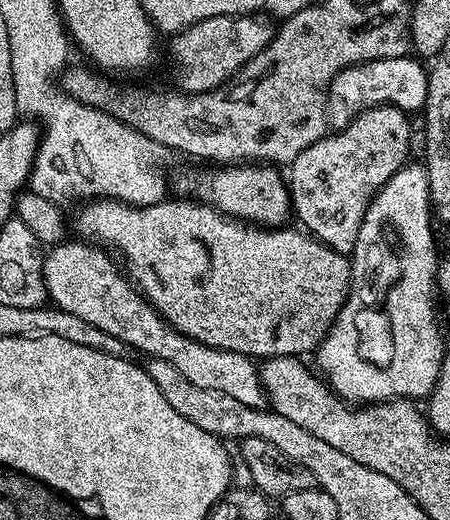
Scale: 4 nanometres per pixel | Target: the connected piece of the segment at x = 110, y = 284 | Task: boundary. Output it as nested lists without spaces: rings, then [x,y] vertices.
[[[89,241],[76,242],[59,243],[44,252],[41,268],[45,294],[52,306],[103,329],[104,333],[125,342],[134,352],[142,351],[149,359],[171,361],[171,365],[175,365],[175,369],[179,369],[179,373],[183,373],[183,377],[199,389],[227,393],[227,397],[235,397],[235,401],[243,405],[266,406],[267,396],[261,383],[261,373],[250,356],[215,349],[179,333],[145,300],[108,250]]]

